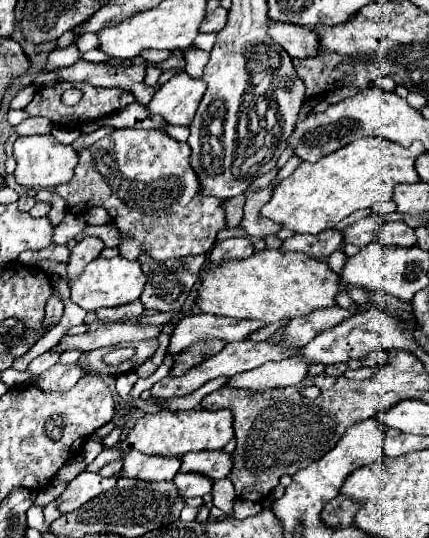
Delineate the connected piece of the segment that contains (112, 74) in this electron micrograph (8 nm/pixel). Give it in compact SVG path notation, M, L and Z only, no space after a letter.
M78 61L72 67L60 69L58 71L62 79L66 79L68 83L92 83L96 87L118 87L124 91L130 91L136 101L144 107L150 105L156 89L148 87L144 83L146 77L146 69L142 65L132 65L132 67L112 67L112 65L104 65L104 63L88 63L88 61Z

